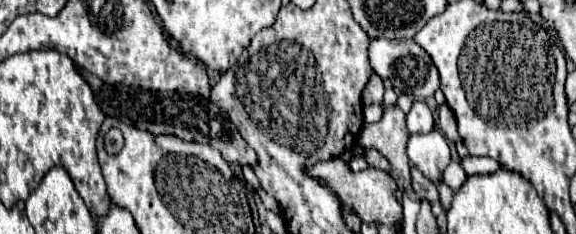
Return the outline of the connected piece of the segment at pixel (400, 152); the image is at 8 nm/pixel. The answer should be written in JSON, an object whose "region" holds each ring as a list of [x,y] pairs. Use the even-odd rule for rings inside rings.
{"region":[[[383,107],[383,117],[377,123],[363,125],[359,141],[363,147],[375,147],[391,163],[391,177],[399,189],[407,189],[411,183],[409,177],[409,159],[405,153],[409,131],[405,127],[405,113],[397,107]]]}

